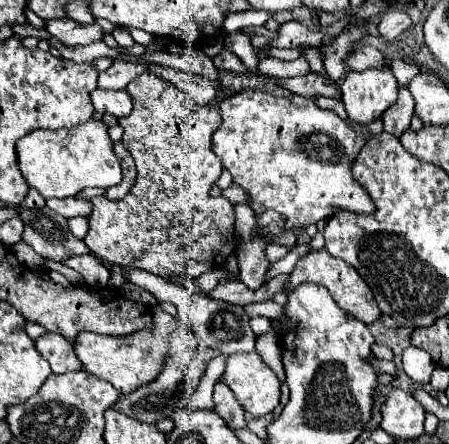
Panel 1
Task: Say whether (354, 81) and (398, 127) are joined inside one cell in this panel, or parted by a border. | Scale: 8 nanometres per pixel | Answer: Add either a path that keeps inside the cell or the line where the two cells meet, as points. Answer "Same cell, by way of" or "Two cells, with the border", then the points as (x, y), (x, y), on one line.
Two cells, with the border (382, 121), (383, 114), (386, 113), (386, 111), (390, 109), (391, 106), (395, 105), (395, 102), (398, 98), (398, 91), (400, 90), (400, 87)

